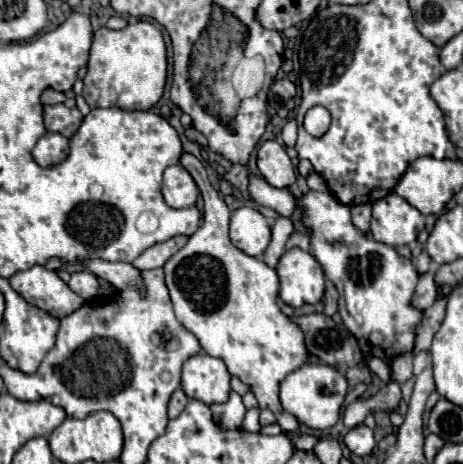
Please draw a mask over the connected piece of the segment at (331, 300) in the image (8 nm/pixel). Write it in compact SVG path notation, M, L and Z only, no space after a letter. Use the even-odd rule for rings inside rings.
M326 282L326 292L324 292L324 314L326 316L332 316L336 312L336 304L338 304L338 292L336 288Z

